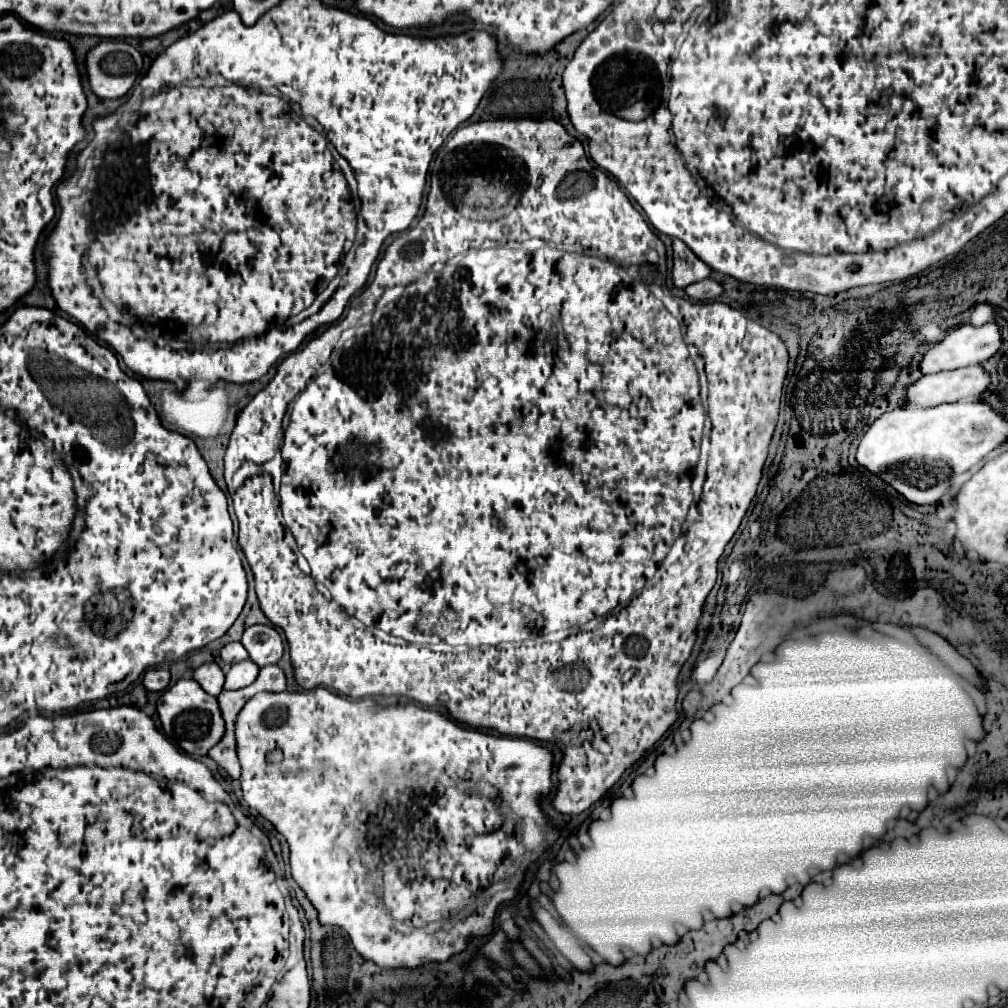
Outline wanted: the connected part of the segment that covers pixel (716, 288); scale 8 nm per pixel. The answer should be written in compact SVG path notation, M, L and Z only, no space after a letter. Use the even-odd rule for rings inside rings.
M707 278L707 280L701 280L701 282L695 282L695 284L687 286L685 292L693 300L715 300L723 294L723 286L717 280Z

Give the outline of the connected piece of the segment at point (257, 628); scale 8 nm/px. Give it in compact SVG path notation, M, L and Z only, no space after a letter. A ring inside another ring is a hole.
M255 624L243 632L241 644L257 666L277 664L283 654L283 640L273 626Z

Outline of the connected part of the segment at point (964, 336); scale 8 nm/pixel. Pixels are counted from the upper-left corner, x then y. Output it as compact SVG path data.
M963 324L951 332L943 342L933 346L921 360L919 368L923 374L957 370L971 364L989 360L1001 348L1001 326L999 324Z

